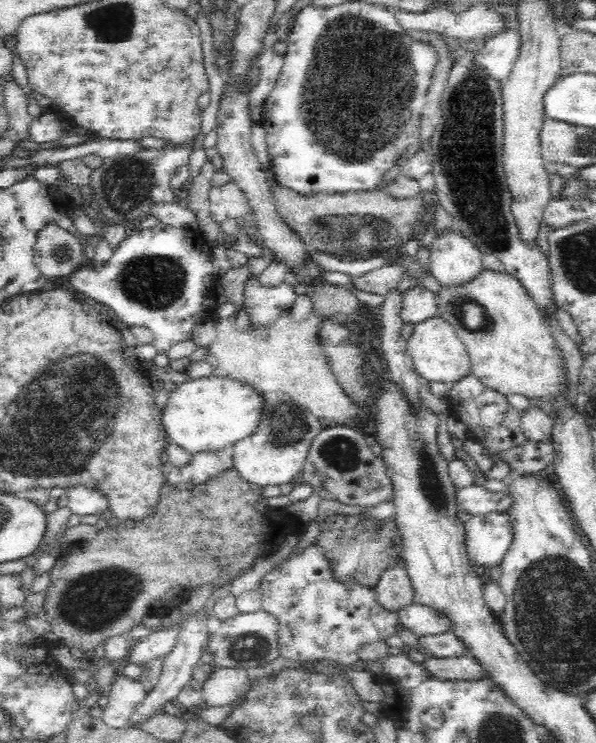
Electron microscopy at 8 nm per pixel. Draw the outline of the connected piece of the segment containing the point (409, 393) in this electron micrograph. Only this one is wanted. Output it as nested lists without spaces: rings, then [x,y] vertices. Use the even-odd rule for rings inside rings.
[[[390,288],[381,304],[382,313],[382,336],[380,340],[381,355],[384,356],[385,364],[392,381],[404,389],[406,399],[417,407],[420,401],[420,376],[414,370],[412,360],[407,352],[407,341],[400,333],[404,322],[401,320],[401,305],[403,293],[400,288]]]

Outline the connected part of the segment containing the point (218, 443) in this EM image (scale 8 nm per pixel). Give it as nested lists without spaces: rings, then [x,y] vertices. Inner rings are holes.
[[[213,372],[210,376],[179,384],[170,392],[162,416],[167,435],[190,454],[231,449],[259,428],[264,417],[264,396],[248,382]]]

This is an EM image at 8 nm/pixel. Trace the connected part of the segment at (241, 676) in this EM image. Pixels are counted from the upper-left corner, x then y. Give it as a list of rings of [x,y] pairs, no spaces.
[[[214,668],[201,688],[203,706],[224,706],[236,702],[248,689],[246,670]]]

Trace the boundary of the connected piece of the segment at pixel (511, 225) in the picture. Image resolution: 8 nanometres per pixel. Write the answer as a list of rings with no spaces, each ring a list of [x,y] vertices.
[[[460,47],[454,52],[454,60],[448,72],[448,82],[444,84],[444,90],[440,94],[440,108],[442,117],[430,138],[429,152],[432,161],[431,173],[435,176],[435,187],[432,199],[439,202],[452,216],[455,226],[468,240],[471,240],[482,255],[492,254],[496,260],[504,264],[508,274],[514,276],[534,300],[540,315],[545,320],[548,316],[554,316],[558,312],[557,302],[553,288],[552,271],[548,256],[542,253],[540,246],[534,239],[520,237],[520,224],[516,223],[512,214],[512,202],[514,195],[508,187],[506,169],[503,161],[503,101],[501,98],[500,81],[494,75],[488,73],[484,65],[478,65],[478,51]]]

